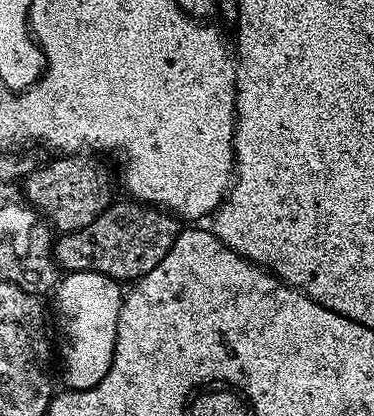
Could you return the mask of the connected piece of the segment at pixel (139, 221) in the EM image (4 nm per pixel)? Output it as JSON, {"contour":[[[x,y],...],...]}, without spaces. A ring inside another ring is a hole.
{"contour":[[[115,200],[99,217],[92,219],[88,227],[75,233],[61,234],[52,245],[59,270],[99,273],[119,283],[133,283],[148,275],[148,271],[168,255],[172,243],[176,243],[180,221],[164,209],[130,200]]]}

